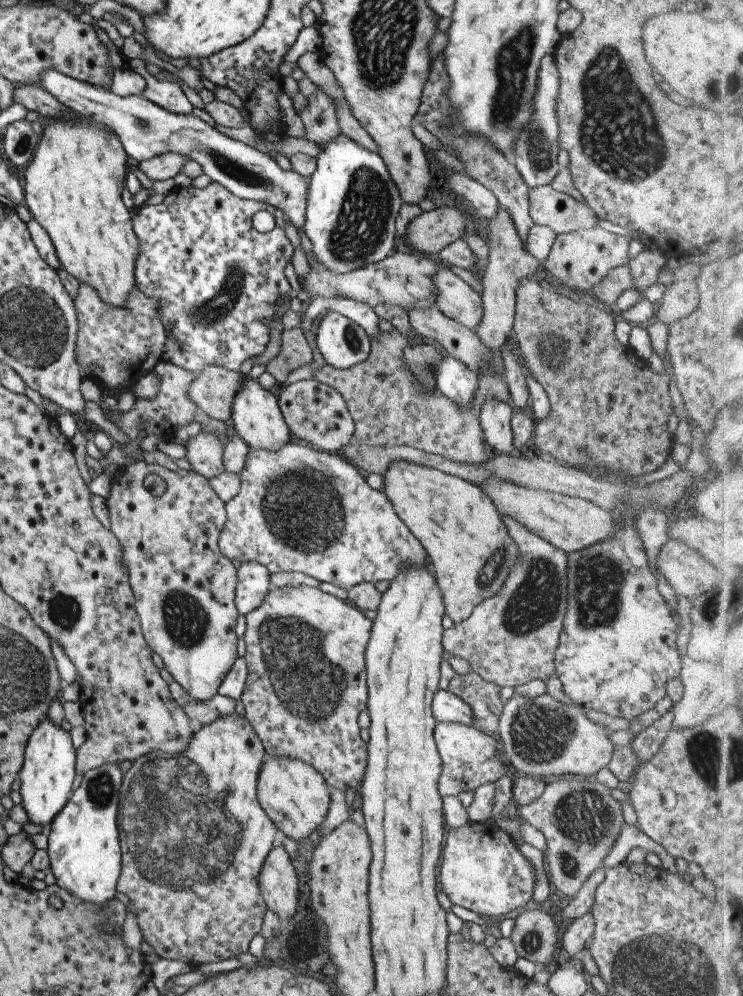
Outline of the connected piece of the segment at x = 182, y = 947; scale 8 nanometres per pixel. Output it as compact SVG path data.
M233 712L215 717L209 724L201 725L199 730L191 733L186 749L179 754L170 755L159 751L142 754L131 762L130 767L122 774L116 816L121 861L116 892L117 896L132 902L137 912L136 923L142 939L153 946L157 957L184 962L189 969L195 970L201 965L235 959L237 954L247 952L249 941L260 932L262 918L267 908L258 887L258 874L265 856L279 836L279 831L266 812L263 812L256 797L256 780L264 762L264 748L253 727L245 717Z

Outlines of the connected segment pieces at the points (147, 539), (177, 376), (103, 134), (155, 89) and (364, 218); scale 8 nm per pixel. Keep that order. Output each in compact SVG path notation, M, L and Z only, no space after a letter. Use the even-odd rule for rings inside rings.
M136 462L117 470L111 477L111 491L105 499L110 531L121 549L120 562L125 567L127 580L134 598L134 609L147 646L159 655L163 666L191 699L211 698L223 677L231 668L235 655L235 619L238 612L234 603L236 569L218 549L218 538L226 512L224 502L215 494L209 481L199 473L179 477L161 465ZM147 474L157 474L165 482L161 496L152 496L143 487Z
M163 360L157 361L151 372L159 381L157 394L146 399L134 396L134 403L130 411L113 413L107 418L125 434L129 441L134 440L137 436L144 438L147 434L157 436L160 441L171 441L173 432L187 426L195 416L197 405L188 397L188 388L191 381L195 380L196 373Z
M83 117L59 118L60 122L43 128L33 158L23 170L23 205L49 235L60 268L79 283L91 286L109 307L121 309L131 291L139 291L134 281L134 264L140 253L140 242L132 229L132 215L121 203L124 188L125 156L114 133Z
M145 75L146 87L141 91L141 96L154 102L167 112L176 115L189 115L191 104L179 89L179 82L169 83L159 81L155 77Z
M341 134L323 141L319 144L319 152L316 155L316 169L307 178L303 226L316 260L328 271L337 274L383 260L395 249L394 220L402 203L385 163L376 152L363 148L363 145Z

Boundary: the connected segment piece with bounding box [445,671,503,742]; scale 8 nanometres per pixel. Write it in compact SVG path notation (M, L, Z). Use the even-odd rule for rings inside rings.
M469 671L464 675L456 674L445 690L452 692L471 707L474 716L473 727L481 728L479 731L492 736L498 742L496 728L503 708L499 689L496 684Z

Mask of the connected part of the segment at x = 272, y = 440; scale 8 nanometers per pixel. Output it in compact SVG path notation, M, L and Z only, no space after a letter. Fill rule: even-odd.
M242 376L243 382L239 392L236 392L231 405L231 420L228 423L230 431L239 435L250 449L265 449L275 451L289 442L288 426L279 410L276 397L269 391L263 390L256 381L248 376Z

